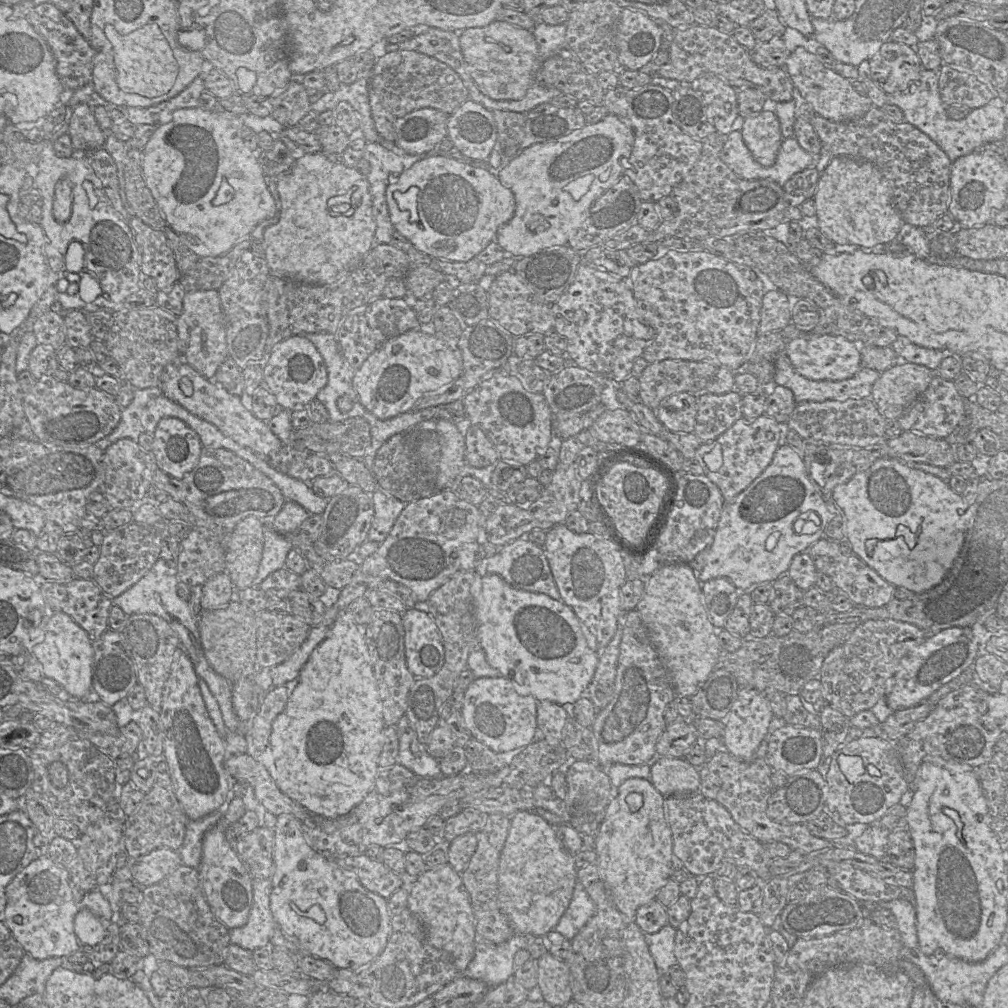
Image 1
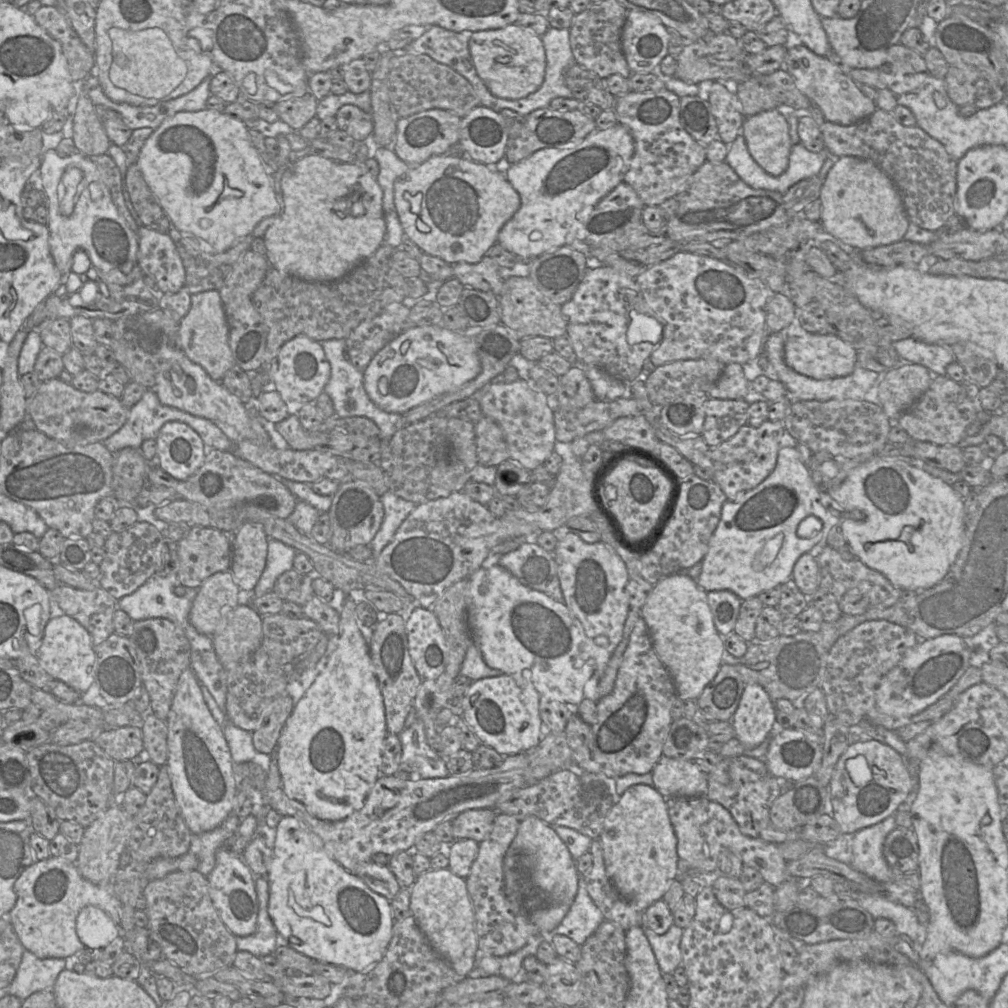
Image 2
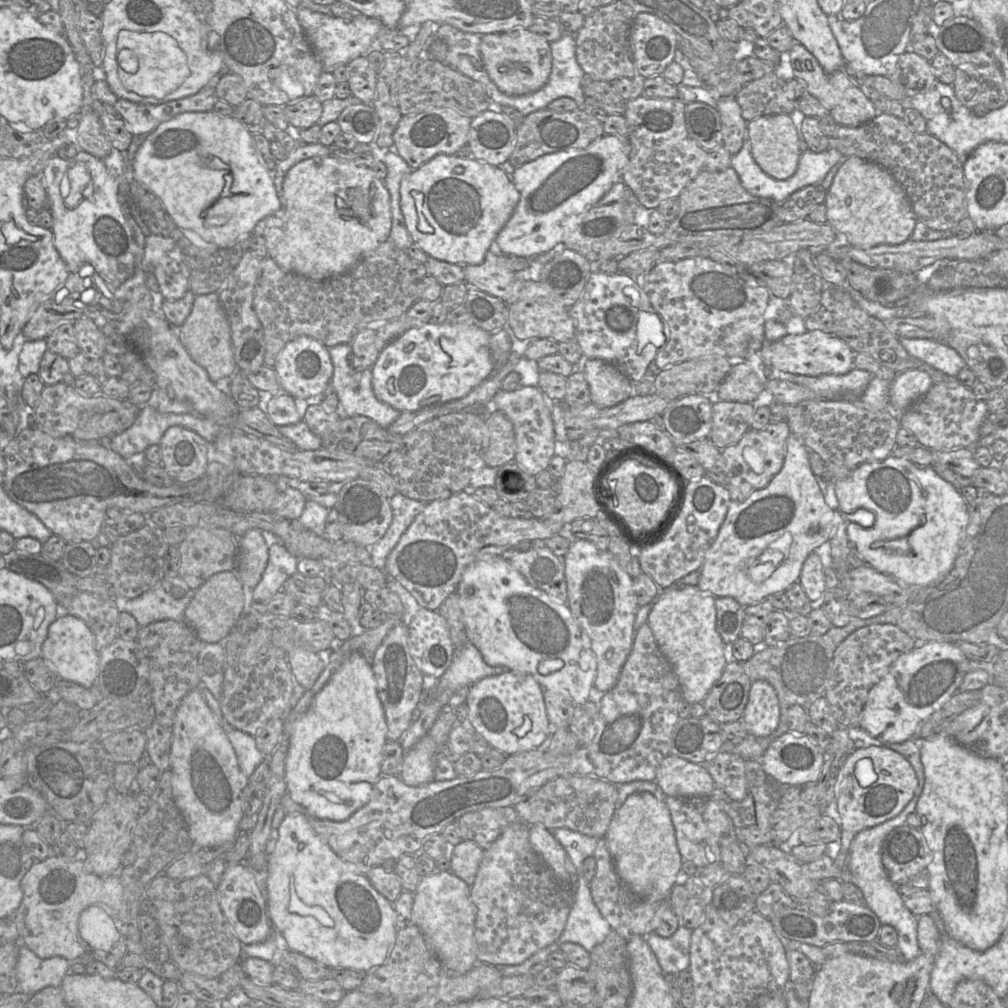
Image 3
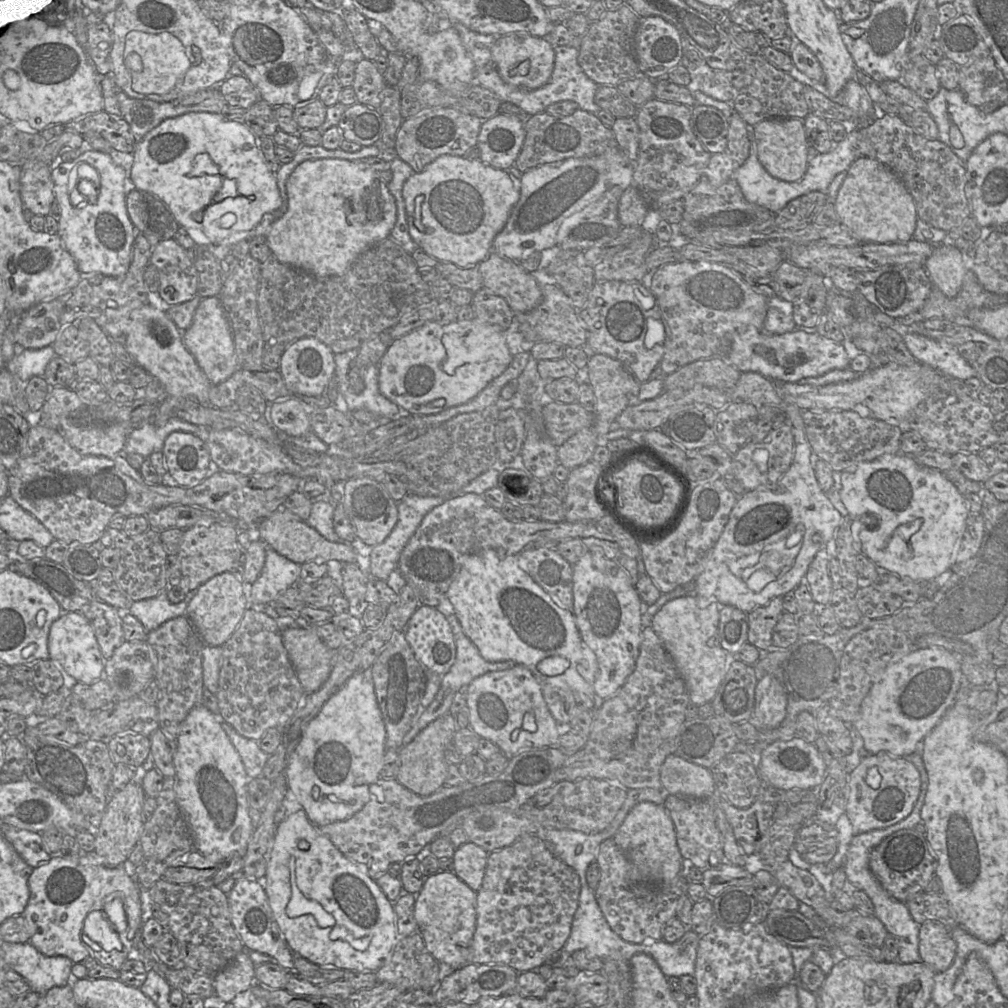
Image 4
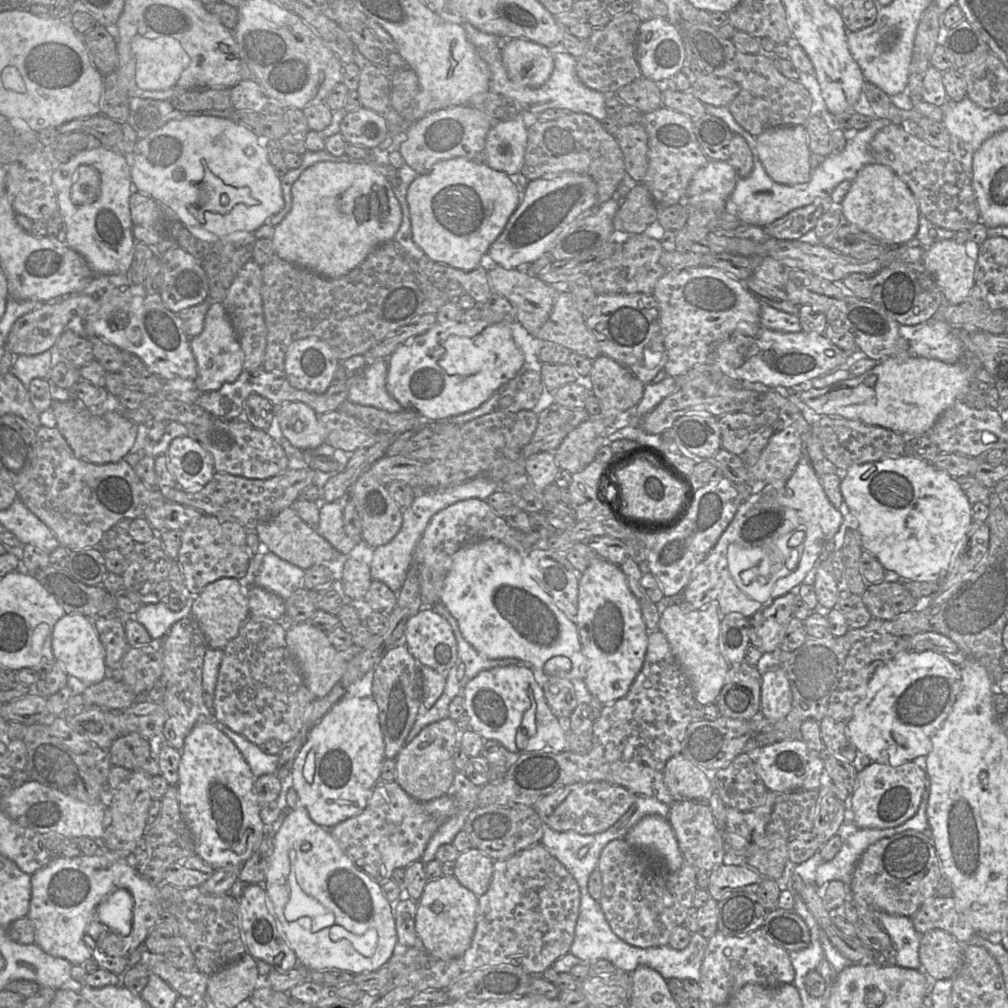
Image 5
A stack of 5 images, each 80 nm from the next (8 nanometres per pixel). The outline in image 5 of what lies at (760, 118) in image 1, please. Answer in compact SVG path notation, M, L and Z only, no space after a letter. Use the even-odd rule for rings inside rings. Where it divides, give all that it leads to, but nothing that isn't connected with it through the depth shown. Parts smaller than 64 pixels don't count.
M805 126L770 128L755 138L761 163L774 181L785 185L795 185L807 183L811 179L811 151L808 146L808 134Z

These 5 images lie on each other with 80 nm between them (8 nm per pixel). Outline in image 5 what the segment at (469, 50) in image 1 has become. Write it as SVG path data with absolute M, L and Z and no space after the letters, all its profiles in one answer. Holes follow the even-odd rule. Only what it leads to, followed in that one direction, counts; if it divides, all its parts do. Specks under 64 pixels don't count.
M523 38L505 39L501 56L509 79L524 87L543 85L554 69L551 49Z

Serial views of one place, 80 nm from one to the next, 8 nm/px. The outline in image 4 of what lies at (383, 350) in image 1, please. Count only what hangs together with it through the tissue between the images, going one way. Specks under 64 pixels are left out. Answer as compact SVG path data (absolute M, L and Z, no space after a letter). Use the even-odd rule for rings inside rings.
M473 319L442 325L431 321L394 340L377 364L379 390L407 414L432 415L466 403L477 396L510 365L513 355L506 343L505 330L497 325Z

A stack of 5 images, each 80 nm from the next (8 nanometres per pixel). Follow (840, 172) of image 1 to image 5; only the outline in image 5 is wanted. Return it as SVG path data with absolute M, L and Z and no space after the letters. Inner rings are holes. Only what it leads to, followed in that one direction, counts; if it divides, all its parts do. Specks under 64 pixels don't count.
M870 163L851 181L851 187L841 202L841 215L844 222L855 225L882 244L899 246L915 238L920 210L913 192L891 168Z

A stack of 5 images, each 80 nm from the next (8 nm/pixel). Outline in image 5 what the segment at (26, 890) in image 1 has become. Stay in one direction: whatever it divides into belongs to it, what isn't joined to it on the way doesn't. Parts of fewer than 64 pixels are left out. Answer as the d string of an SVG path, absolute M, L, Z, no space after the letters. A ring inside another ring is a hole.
M100 851L92 856L74 858L57 857L31 876L31 899L28 918L35 929L35 943L46 953L79 965L93 956L93 949L84 941L88 926L95 918L96 910L112 893L127 890L133 899L130 932L121 936L123 957L129 957L144 944L151 929L160 921L161 906L158 886L150 884L132 868L126 860L109 851Z

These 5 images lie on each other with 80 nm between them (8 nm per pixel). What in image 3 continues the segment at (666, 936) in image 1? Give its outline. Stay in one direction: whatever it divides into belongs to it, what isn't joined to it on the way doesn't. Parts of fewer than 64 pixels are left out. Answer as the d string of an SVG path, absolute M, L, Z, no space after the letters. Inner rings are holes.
M679 925L669 937L661 937L654 931L642 935L664 974L677 974L689 970L692 930Z

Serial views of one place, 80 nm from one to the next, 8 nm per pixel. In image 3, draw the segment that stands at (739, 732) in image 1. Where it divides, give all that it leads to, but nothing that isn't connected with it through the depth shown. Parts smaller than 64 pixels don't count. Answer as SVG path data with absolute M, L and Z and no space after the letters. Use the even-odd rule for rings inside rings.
M765 680L752 682L743 722L749 734L765 737L778 727L780 719L779 700L773 686Z

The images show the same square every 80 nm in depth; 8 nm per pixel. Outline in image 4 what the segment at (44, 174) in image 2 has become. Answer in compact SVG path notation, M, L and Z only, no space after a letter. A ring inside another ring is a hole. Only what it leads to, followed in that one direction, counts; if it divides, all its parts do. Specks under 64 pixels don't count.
M84 147L76 159L62 162L56 169L51 169L51 177L55 199L59 206L57 234L75 260L80 273L102 274L109 277L124 276L132 260L135 239L135 226L126 208L126 194L129 189L126 170L117 164L110 154ZM79 162L86 162L98 171L100 186L96 199L88 199L82 206L74 207L69 199L68 181L70 171Z

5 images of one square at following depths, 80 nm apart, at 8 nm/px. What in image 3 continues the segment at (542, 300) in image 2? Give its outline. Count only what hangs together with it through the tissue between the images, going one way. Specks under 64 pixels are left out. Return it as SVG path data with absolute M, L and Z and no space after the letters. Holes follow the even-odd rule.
M541 281L523 282L518 299L508 305L507 328L521 341L552 339L558 343L575 341L575 325L569 308L560 301L553 289Z

